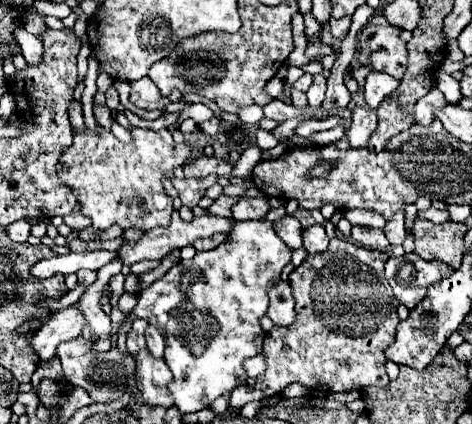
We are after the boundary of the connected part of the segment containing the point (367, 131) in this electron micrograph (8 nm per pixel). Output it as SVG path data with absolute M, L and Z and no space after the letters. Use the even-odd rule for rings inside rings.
M355 107L353 109L353 123L351 123L351 129L347 131L347 139L349 139L351 147L355 147L355 149L365 147L371 133L375 131L375 127L377 127L377 111Z

